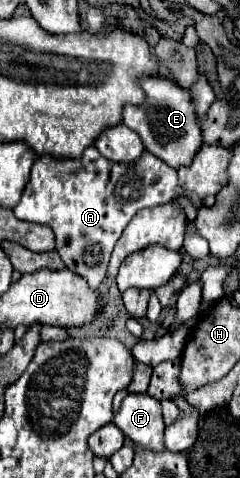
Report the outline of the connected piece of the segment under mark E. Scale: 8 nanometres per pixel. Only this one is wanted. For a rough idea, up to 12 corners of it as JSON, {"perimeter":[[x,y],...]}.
{"perimeter":[[145,75],[123,123],[173,169],[203,145],[191,89]]}

